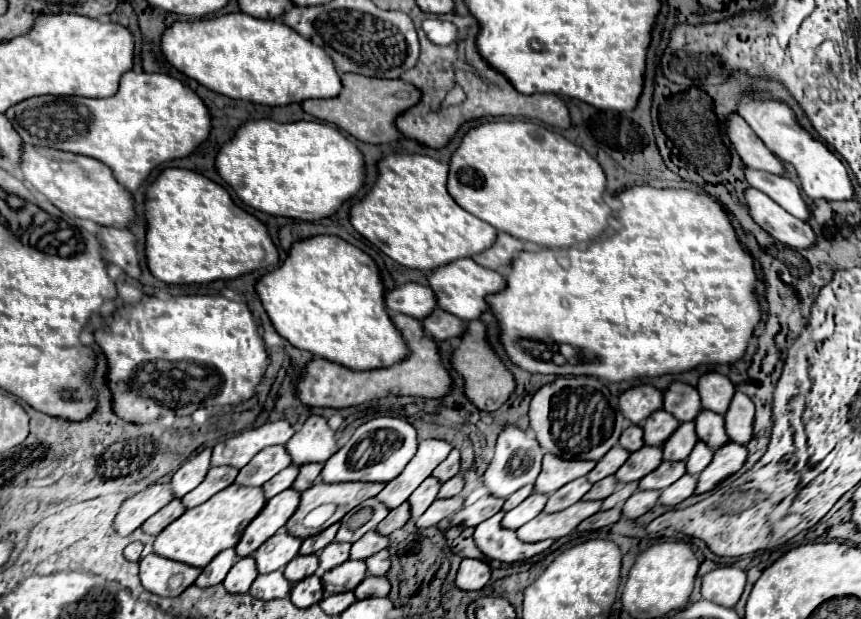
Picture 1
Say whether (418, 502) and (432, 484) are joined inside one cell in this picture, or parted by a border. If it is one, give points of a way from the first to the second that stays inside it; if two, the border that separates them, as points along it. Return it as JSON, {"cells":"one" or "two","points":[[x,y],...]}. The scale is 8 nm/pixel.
{"cells":"one","points":[[418,495],[426,484]]}

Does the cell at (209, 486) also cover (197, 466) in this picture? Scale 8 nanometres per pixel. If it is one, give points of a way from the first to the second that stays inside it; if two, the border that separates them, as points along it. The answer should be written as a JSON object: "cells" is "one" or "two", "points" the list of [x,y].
{"cells":"two","points":[[180,498],[199,485],[204,476],[207,475],[210,467]]}

